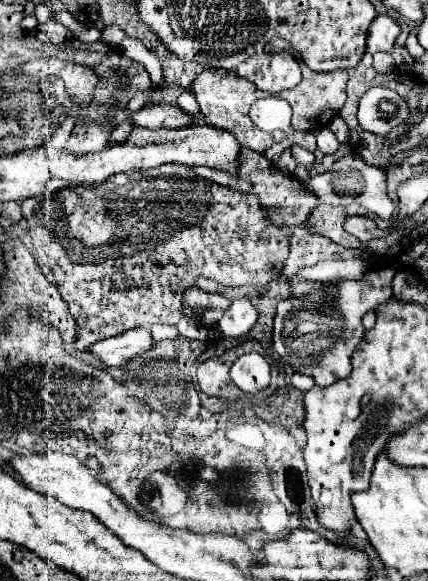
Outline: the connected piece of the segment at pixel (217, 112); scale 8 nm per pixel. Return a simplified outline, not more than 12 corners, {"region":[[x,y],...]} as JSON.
{"region":[[207,68],[193,82],[201,114],[237,136],[251,126],[245,78]]}

